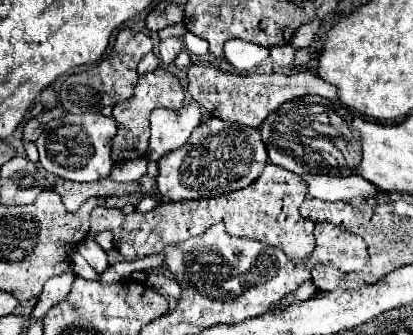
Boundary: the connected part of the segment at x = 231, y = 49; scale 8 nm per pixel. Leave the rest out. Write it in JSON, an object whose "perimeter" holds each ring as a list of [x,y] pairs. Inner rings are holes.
{"perimeter":[[[233,39],[224,46],[225,58],[237,70],[251,70],[253,66],[261,64],[269,56],[269,48],[249,44],[243,40]]]}

